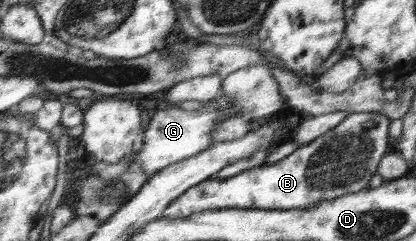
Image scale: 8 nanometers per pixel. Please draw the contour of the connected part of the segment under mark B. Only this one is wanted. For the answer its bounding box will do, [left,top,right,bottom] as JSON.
[162,112,391,220]

